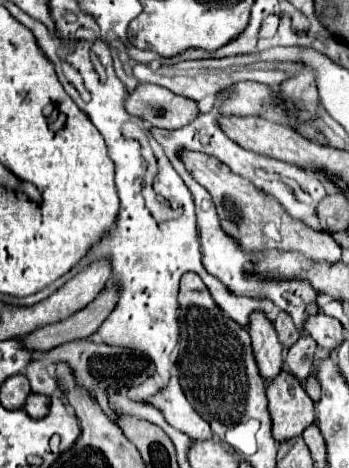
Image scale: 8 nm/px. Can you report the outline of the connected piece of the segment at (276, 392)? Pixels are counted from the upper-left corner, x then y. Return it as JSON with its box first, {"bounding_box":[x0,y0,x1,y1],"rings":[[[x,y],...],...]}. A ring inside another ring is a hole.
{"bounding_box":[267,370,315,442],"rings":[[[281,370],[267,384],[267,400],[277,442],[299,436],[315,420],[313,400],[301,382],[287,370]]]}

